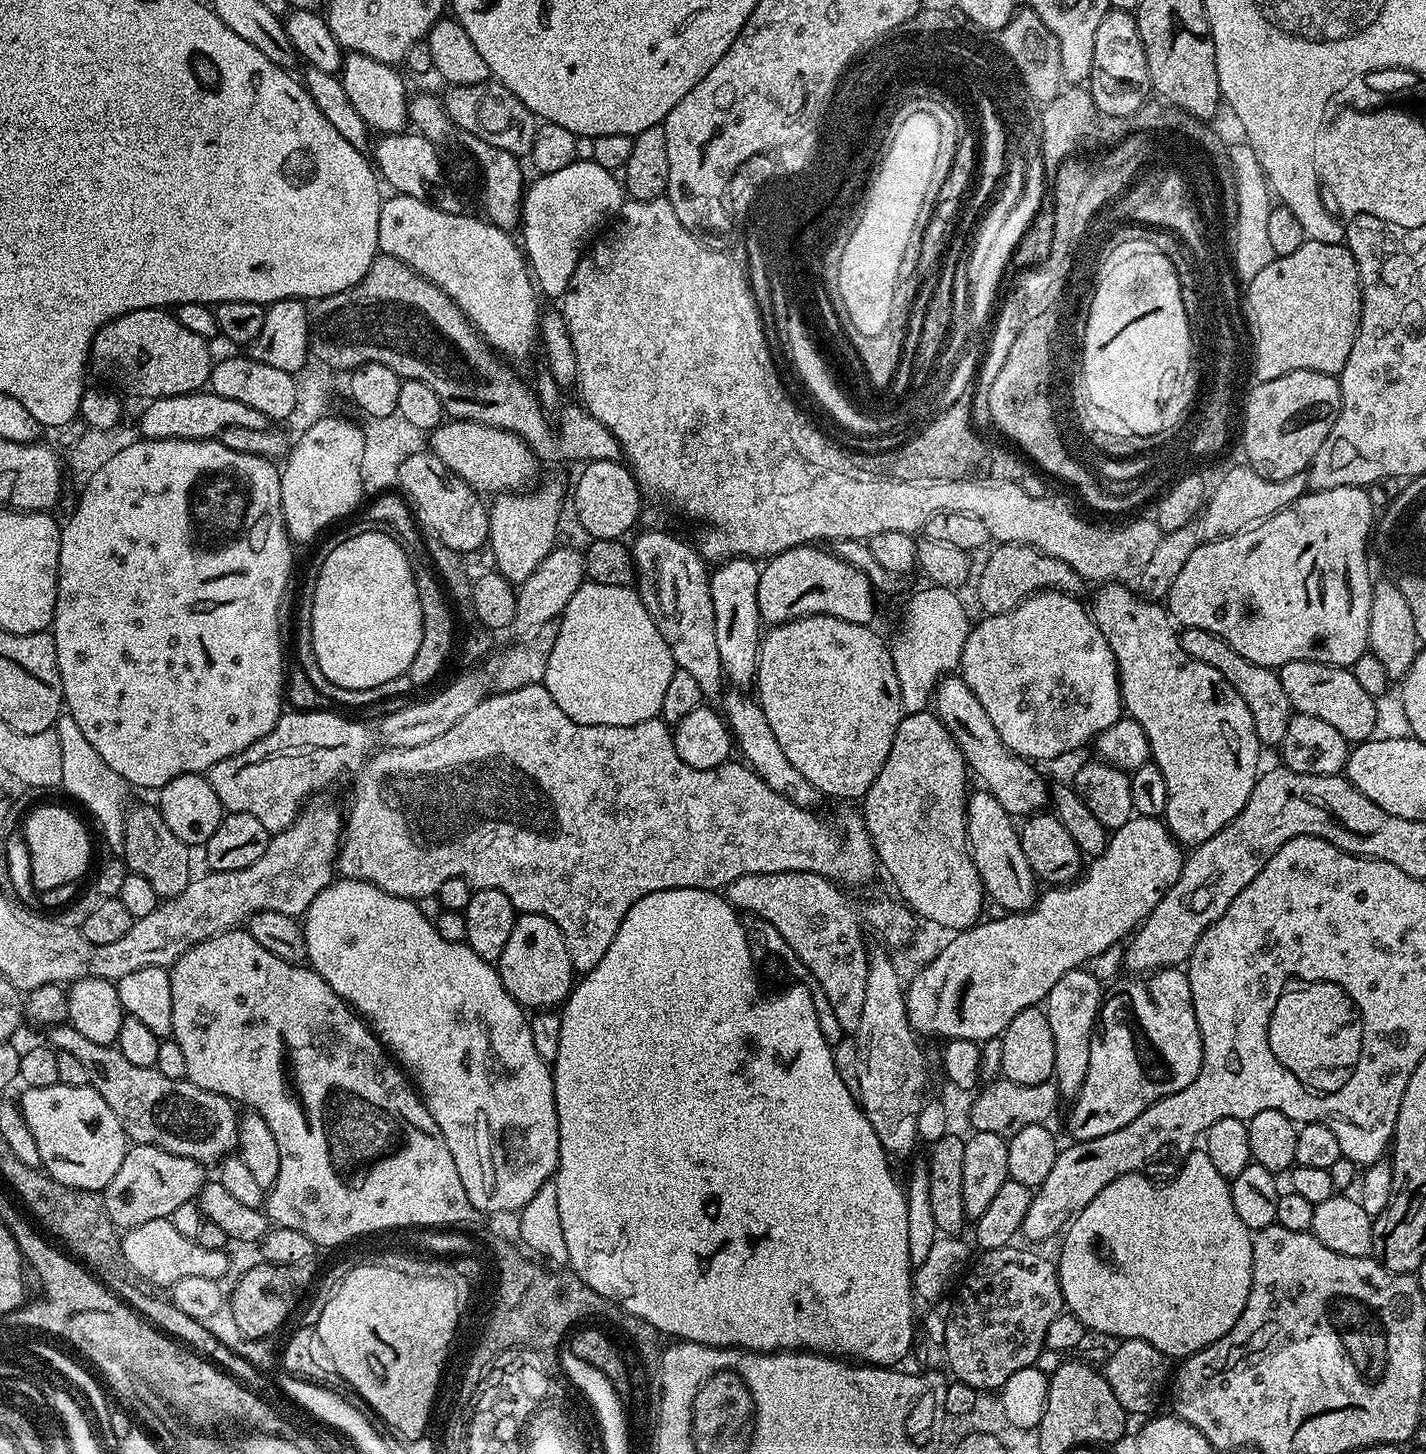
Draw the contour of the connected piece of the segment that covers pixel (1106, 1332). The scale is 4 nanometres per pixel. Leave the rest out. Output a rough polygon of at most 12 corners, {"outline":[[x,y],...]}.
{"outline":[[1204,1150],[1063,1233],[1065,1309],[1192,1356],[1238,1322],[1253,1233]]}

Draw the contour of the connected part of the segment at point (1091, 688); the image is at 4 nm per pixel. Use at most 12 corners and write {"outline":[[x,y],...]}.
{"outline":[[1089,609],[985,615],[958,675],[998,738],[1056,760],[1122,719]]}

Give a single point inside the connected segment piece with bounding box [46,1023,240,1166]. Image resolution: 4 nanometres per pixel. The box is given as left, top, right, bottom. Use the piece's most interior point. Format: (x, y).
(175, 1115)

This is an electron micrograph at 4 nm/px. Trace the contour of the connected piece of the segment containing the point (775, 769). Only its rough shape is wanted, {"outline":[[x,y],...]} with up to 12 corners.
{"outline":[[751,695],[723,697],[738,752],[770,790],[815,809],[822,793],[782,754]]}

